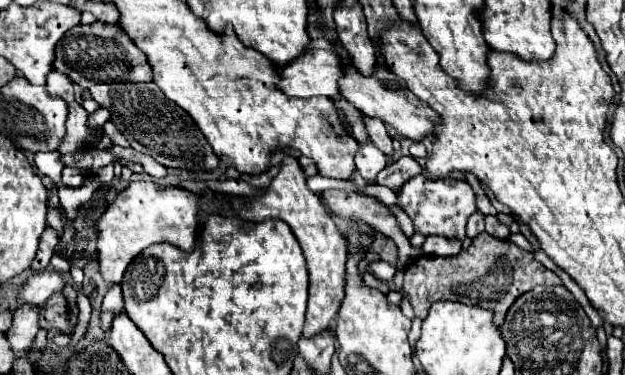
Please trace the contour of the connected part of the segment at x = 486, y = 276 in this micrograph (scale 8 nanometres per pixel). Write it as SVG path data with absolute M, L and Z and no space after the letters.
M488 232L478 234L468 246L468 250L462 250L456 256L418 258L406 268L406 278L404 278L404 292L408 294L408 300L416 314L408 332L408 341L413 353L415 344L421 335L422 320L419 318L426 316L430 302L436 302L442 298L454 300L454 302L478 302L478 306L492 310L494 318L504 318L506 310L510 308L510 302L514 302L518 294L532 290L536 284L552 286L552 284L562 284L562 282L554 272L550 272L546 266L534 260L532 252L518 248L510 240L498 240L490 236Z

